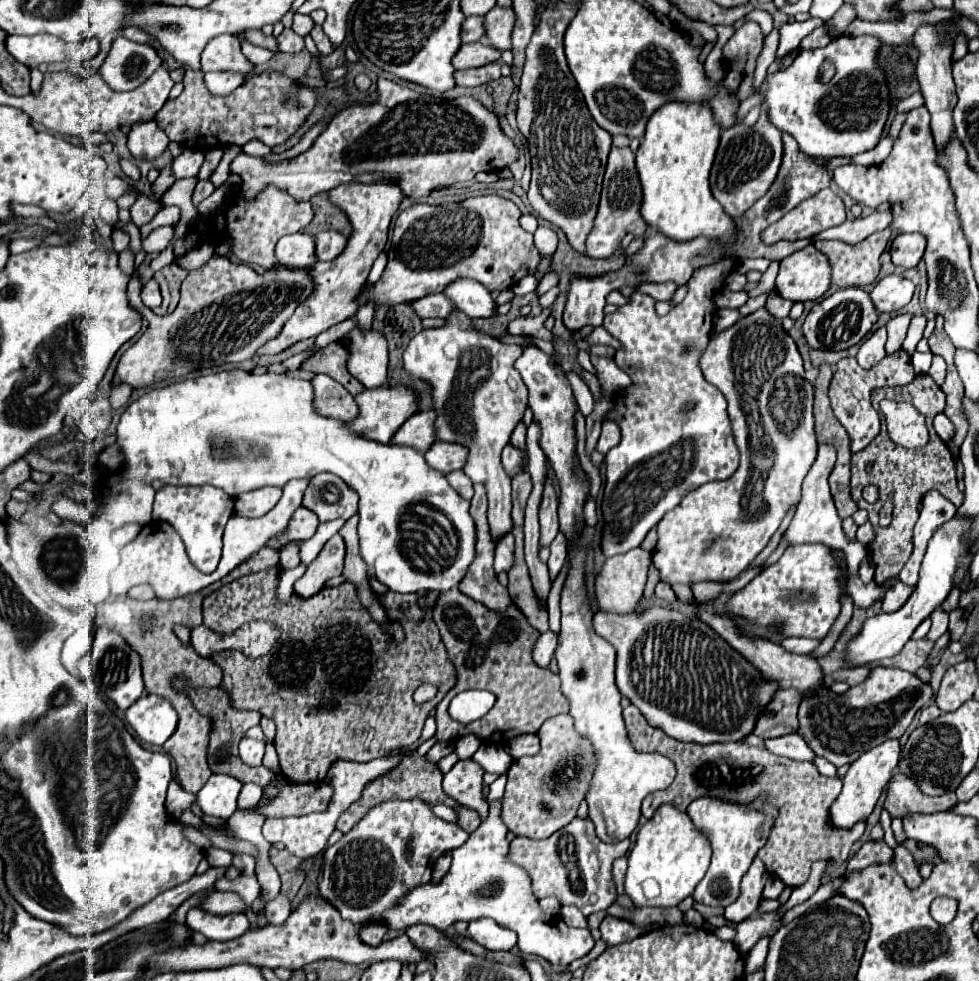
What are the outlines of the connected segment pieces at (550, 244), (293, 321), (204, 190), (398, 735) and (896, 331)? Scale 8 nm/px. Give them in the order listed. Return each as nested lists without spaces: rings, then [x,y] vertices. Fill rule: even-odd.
[[[538,226],[538,230],[534,232],[534,246],[542,252],[542,254],[554,254],[558,244],[558,236],[552,228],[548,226]]]
[[[394,178],[368,182],[368,184],[348,182],[348,184],[336,186],[334,190],[328,190],[326,194],[334,206],[338,206],[348,218],[352,218],[352,234],[348,238],[346,250],[338,258],[330,262],[320,262],[312,268],[312,274],[314,274],[312,278],[316,282],[314,294],[302,304],[302,308],[296,308],[294,316],[284,324],[280,336],[276,340],[270,340],[266,346],[262,346],[258,354],[278,354],[288,346],[292,346],[294,342],[310,336],[318,336],[330,326],[356,314],[358,310],[356,296],[362,292],[376,256],[384,250],[392,216],[396,214],[400,202],[406,198]]]
[[[200,180],[192,192],[192,204],[198,206],[206,196],[210,196],[214,192],[214,184],[210,180]]]
[[[270,568],[264,572],[248,574],[212,592],[204,600],[204,624],[220,636],[234,632],[250,620],[268,620],[280,628],[280,638],[262,658],[250,660],[242,656],[242,652],[222,650],[214,652],[210,660],[222,668],[224,678],[220,688],[228,690],[230,702],[236,710],[256,710],[276,722],[274,746],[280,758],[282,774],[290,782],[320,782],[324,780],[330,764],[336,760],[366,762],[414,744],[420,738],[424,720],[428,718],[430,710],[434,710],[444,694],[456,684],[454,666],[446,656],[438,628],[432,616],[422,614],[418,608],[418,596],[396,594],[396,610],[400,610],[402,602],[408,604],[408,610],[404,612],[406,642],[394,644],[392,638],[386,636],[382,628],[372,620],[372,616],[360,606],[356,588],[350,582],[344,582],[336,588],[324,588],[324,592],[318,592],[312,598],[298,598],[294,594],[288,604],[280,604],[276,600],[278,574],[280,570]],[[424,682],[438,686],[438,694],[432,702],[416,704],[412,700],[412,694]]]
[[[900,314],[896,318],[892,318],[886,328],[888,328],[888,342],[886,342],[886,354],[894,354],[896,350],[902,348],[902,342],[906,338],[906,330],[910,324],[912,314]]]

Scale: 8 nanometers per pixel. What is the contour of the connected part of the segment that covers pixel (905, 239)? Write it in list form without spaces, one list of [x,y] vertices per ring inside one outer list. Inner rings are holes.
[[[898,234],[890,246],[892,262],[900,268],[914,268],[926,248],[922,234]]]

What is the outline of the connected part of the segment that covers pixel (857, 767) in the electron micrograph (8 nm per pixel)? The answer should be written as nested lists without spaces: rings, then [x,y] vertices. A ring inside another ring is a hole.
[[[892,738],[892,740],[878,744],[876,748],[868,750],[856,762],[850,764],[850,770],[842,778],[844,788],[830,808],[830,818],[832,818],[834,826],[852,828],[858,820],[866,820],[870,816],[870,812],[874,810],[884,786],[888,784],[888,780],[890,780],[896,764],[898,764],[898,758],[900,758],[900,744],[898,744],[896,738]]]

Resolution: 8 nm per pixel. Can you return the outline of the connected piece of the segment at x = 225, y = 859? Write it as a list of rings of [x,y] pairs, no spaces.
[[[208,848],[206,858],[210,866],[230,866],[232,864],[232,852],[230,850],[218,850],[218,848]]]

